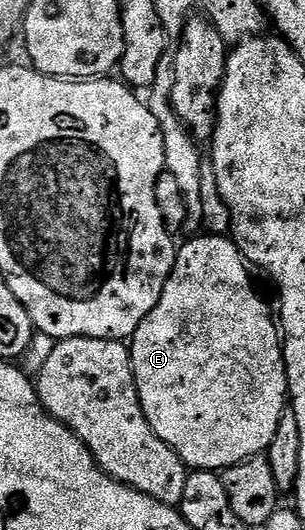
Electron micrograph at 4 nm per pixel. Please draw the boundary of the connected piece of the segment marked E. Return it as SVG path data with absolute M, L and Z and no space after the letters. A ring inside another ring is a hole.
M198 235L190 236L185 242L187 242L186 245L182 244L178 248L175 267L163 287L163 295L159 295L159 303L134 331L129 345L129 354L139 399L143 407L143 415L147 415L147 423L151 423L151 431L155 431L155 435L159 435L159 439L163 439L163 443L167 443L167 447L171 447L175 451L175 455L179 455L181 462L190 470L224 471L230 469L232 465L238 465L241 461L262 456L275 439L275 431L279 431L281 416L286 413L289 401L289 380L285 374L283 333L274 314L273 317L269 314L264 299L257 294L257 289L253 286L252 279L249 278L250 266L243 254L238 251L233 240L225 235Z

